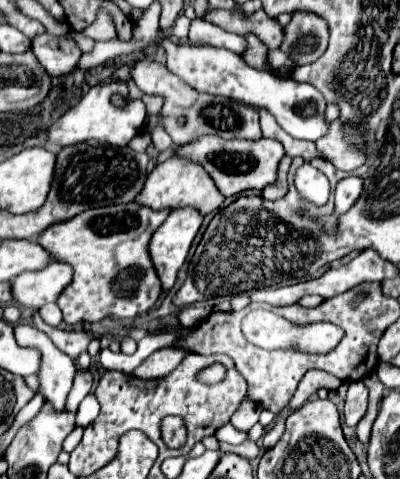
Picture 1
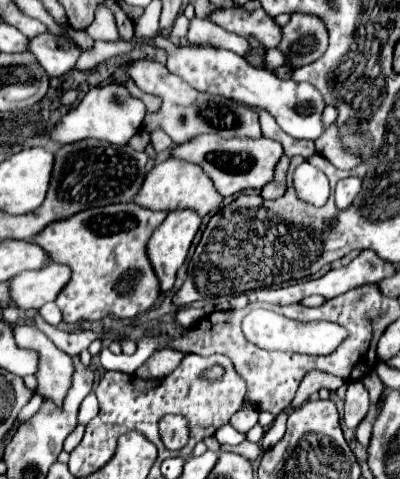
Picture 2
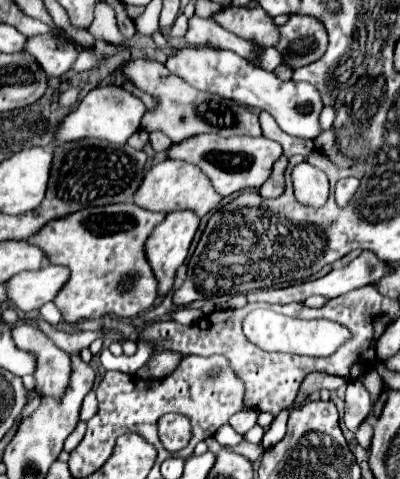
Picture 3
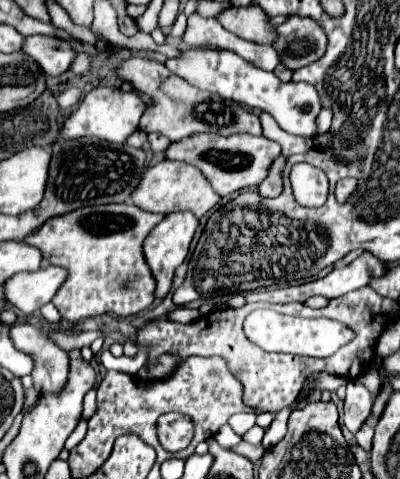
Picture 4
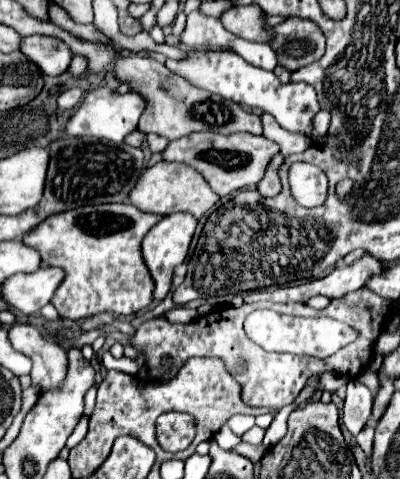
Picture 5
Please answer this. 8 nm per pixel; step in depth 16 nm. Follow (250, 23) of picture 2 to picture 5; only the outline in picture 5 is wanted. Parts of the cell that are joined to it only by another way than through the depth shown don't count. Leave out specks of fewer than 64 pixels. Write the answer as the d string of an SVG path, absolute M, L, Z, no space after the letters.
M258 4L232 6L220 16L220 22L228 32L252 42L270 44L274 40L274 36L270 34L272 26L266 24L266 14Z

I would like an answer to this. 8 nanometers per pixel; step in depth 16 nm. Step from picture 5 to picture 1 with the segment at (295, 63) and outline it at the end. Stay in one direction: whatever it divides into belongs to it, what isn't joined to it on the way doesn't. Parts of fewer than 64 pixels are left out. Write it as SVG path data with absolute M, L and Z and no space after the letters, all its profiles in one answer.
M294 12L280 46L298 66L316 62L328 46L328 24L314 12Z

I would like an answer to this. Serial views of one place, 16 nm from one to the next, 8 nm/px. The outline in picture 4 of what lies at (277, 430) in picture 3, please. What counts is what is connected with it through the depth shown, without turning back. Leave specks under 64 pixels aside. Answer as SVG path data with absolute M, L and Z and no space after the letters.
M297 405L287 406L275 415L262 440L262 444L266 449L276 445L286 435L288 417L296 407Z

